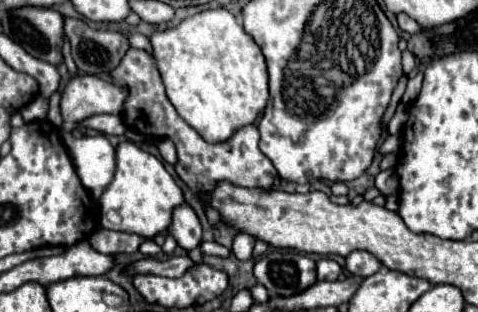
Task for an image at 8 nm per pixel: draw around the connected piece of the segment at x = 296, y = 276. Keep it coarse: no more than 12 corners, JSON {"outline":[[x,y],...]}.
{"outline":[[272,251],[254,265],[268,295],[294,295],[316,281],[304,253]]}

